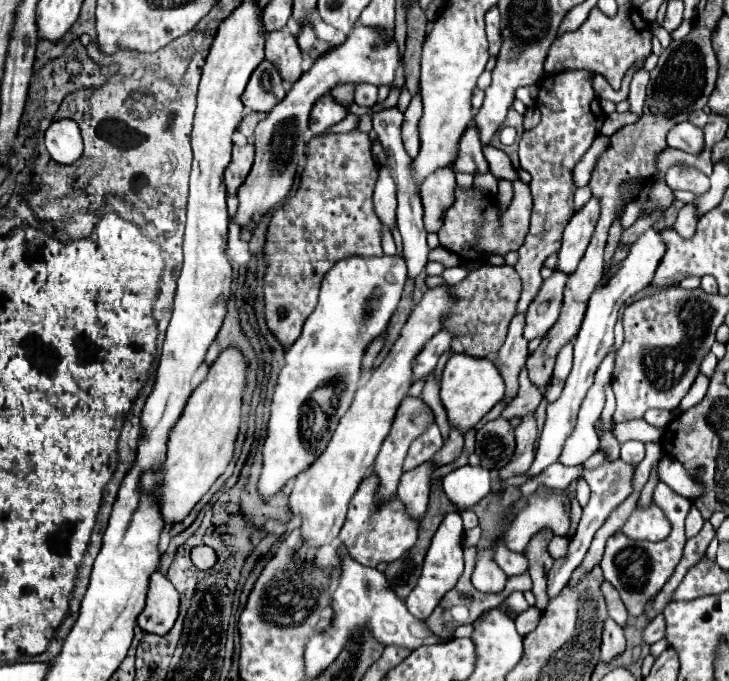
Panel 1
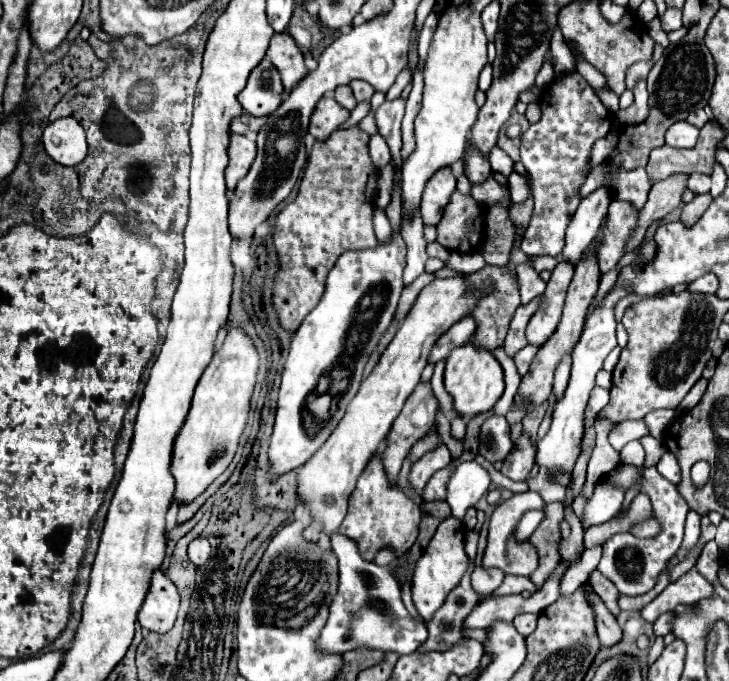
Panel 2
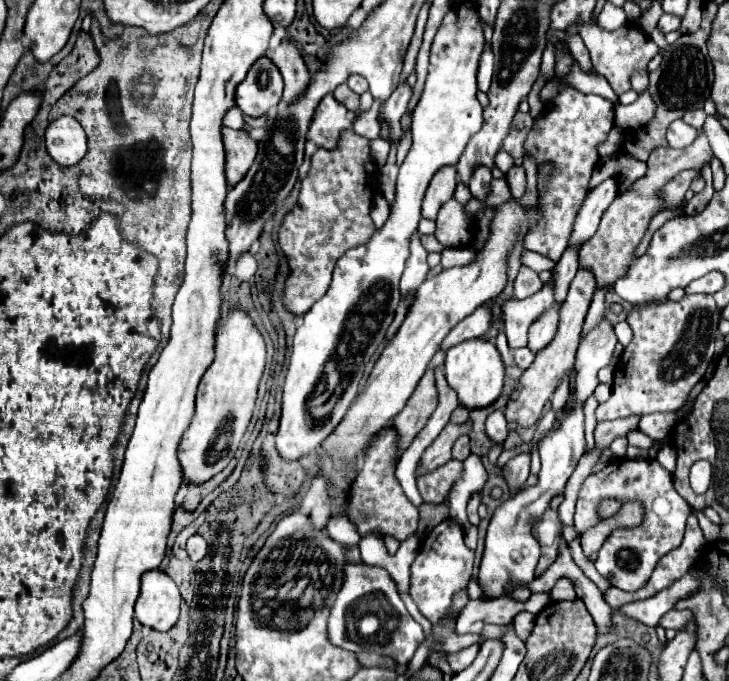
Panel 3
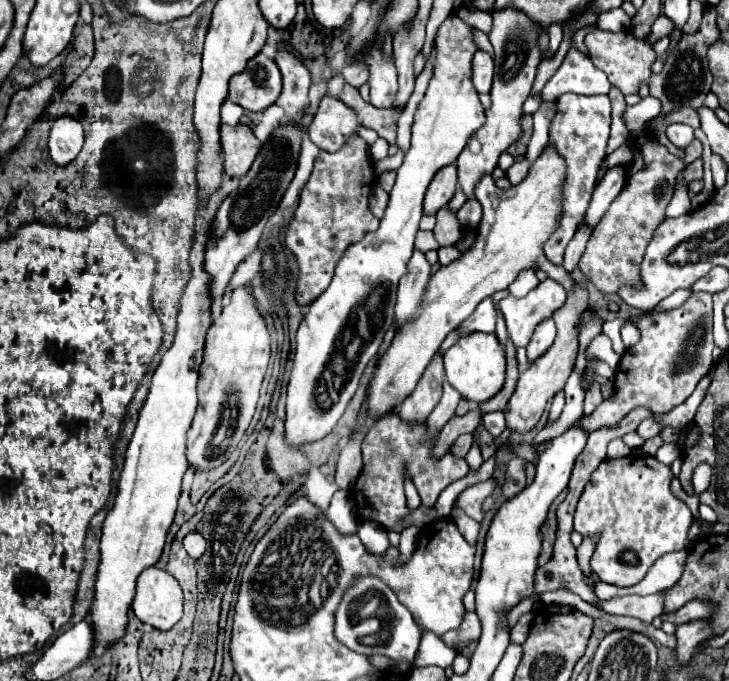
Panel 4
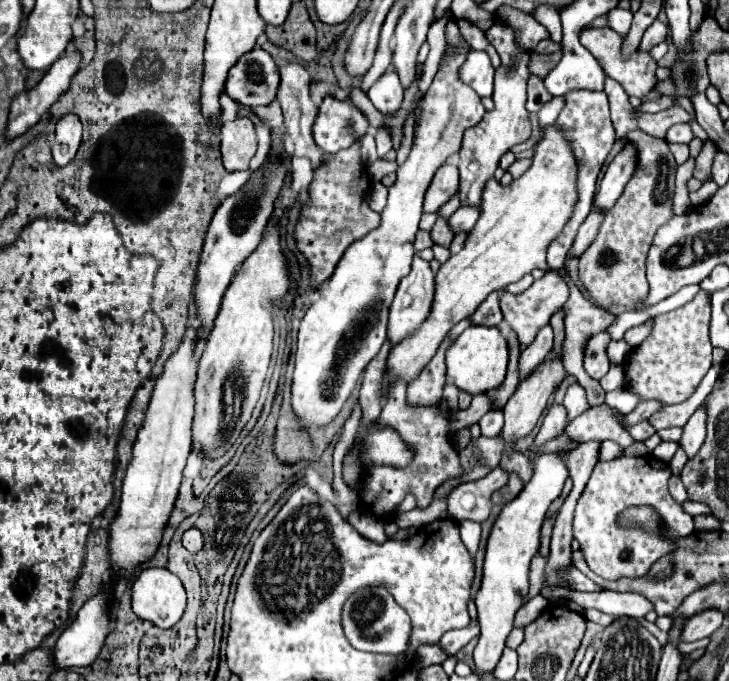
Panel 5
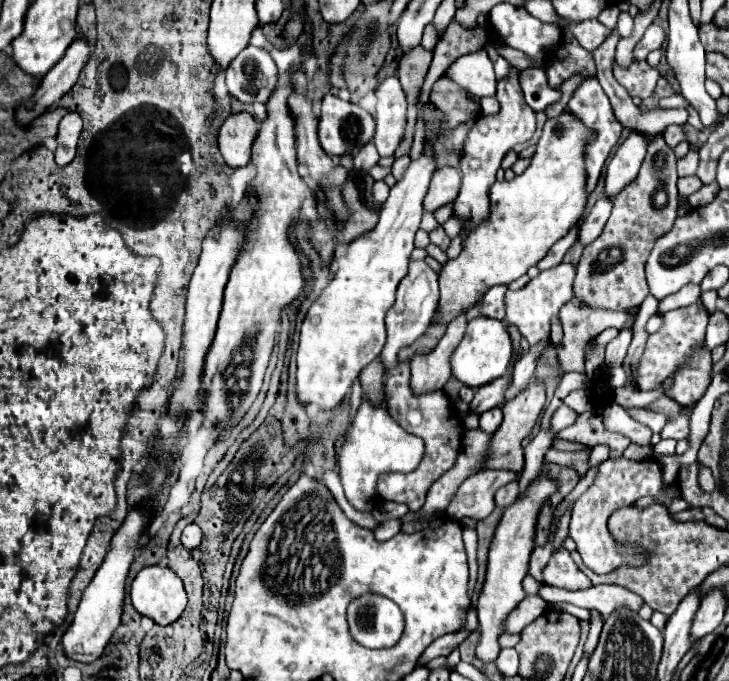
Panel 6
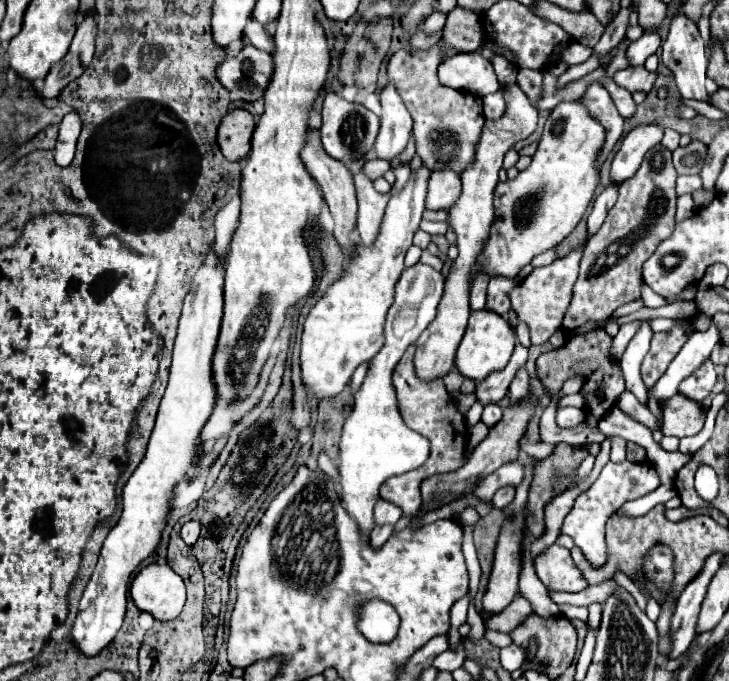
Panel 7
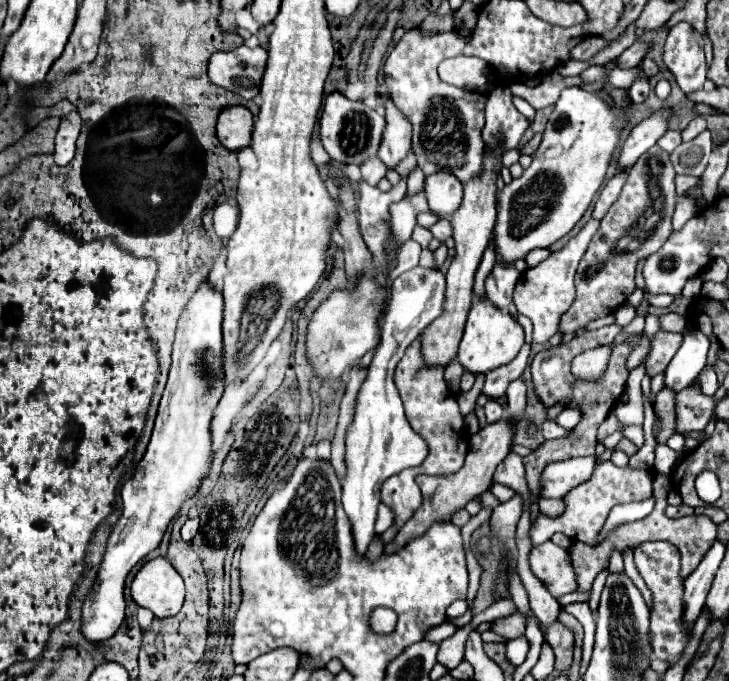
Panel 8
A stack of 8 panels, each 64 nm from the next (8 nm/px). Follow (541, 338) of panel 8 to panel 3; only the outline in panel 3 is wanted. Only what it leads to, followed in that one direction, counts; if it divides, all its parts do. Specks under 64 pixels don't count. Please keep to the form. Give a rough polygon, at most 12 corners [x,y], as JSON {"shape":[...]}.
{"shape":[[552,286],[504,304],[510,348],[528,342],[528,328],[552,306]]}

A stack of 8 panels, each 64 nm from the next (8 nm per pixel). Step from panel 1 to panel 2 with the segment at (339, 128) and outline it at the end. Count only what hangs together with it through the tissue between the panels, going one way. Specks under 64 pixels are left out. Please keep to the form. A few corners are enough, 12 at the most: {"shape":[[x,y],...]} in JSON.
{"shape":[[369,101],[358,103],[349,119],[341,126],[347,129],[357,125],[369,112]]}

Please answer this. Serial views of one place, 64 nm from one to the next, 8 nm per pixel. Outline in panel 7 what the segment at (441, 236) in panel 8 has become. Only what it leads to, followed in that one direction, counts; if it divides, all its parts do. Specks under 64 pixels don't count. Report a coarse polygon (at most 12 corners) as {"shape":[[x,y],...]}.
{"shape":[[422,220],[420,230],[446,234],[448,222]]}

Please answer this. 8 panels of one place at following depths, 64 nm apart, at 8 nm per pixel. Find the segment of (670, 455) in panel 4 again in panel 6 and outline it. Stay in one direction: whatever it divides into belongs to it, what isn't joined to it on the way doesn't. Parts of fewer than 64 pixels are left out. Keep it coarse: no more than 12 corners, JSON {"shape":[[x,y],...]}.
{"shape":[[660,440],[652,450],[656,456],[674,454],[676,440]]}

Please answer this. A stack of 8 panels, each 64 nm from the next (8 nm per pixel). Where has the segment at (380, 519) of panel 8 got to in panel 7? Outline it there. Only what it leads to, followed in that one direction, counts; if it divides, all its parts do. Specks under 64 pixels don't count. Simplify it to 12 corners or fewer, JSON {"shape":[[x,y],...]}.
{"shape":[[386,500],[376,502],[377,525],[396,524],[402,516],[398,508]]}

